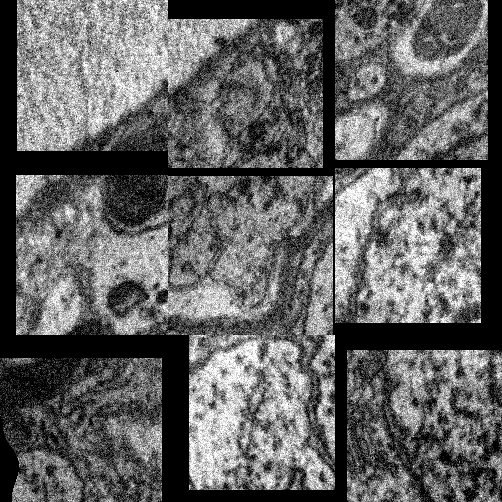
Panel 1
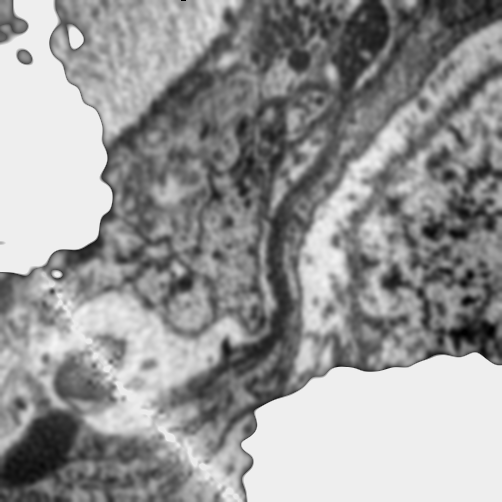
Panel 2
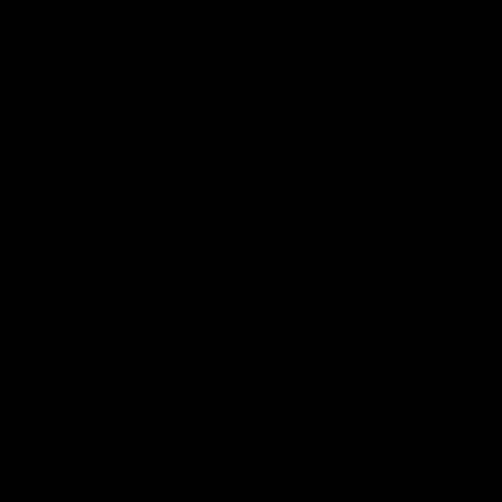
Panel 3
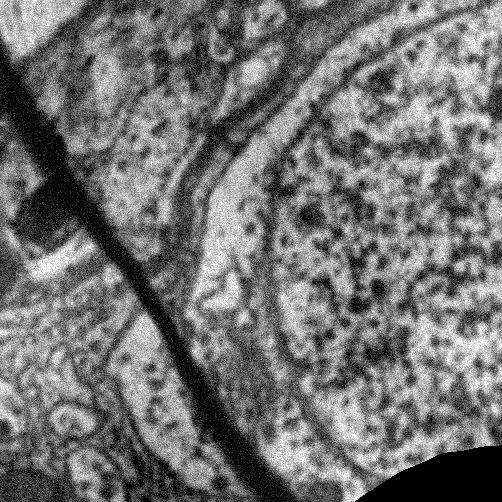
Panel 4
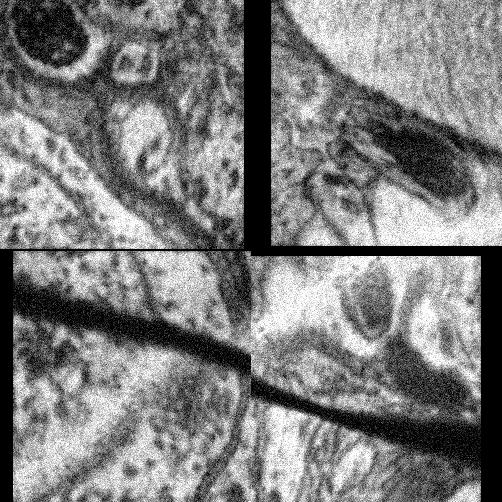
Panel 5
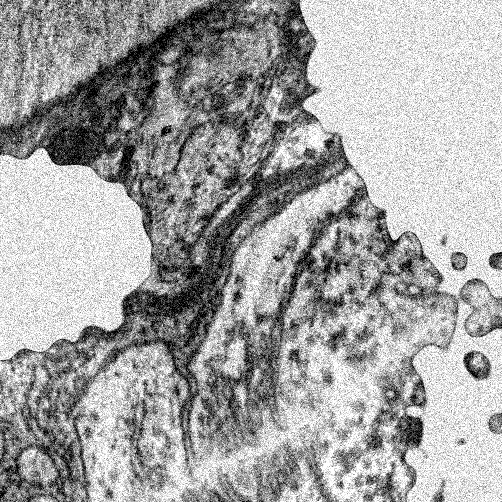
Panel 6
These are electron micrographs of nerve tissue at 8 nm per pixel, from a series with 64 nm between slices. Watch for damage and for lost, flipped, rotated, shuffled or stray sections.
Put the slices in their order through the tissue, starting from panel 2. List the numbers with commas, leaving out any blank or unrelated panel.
2, 4, 6, 5, 1

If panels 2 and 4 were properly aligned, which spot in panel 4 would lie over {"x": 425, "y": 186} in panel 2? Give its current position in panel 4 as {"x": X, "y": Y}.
{"x": 360, "y": 101}

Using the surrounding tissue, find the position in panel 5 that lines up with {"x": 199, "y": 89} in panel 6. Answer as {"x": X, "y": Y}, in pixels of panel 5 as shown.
{"x": 289, "y": 95}

